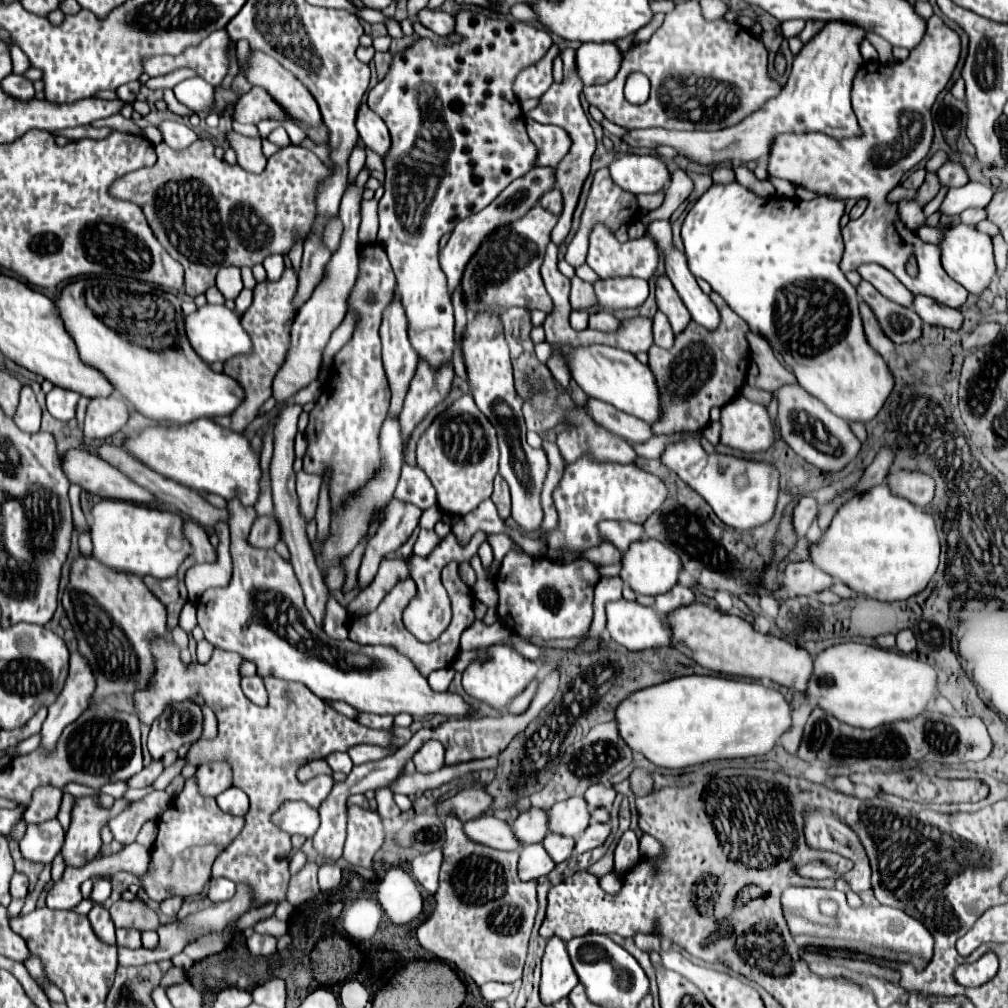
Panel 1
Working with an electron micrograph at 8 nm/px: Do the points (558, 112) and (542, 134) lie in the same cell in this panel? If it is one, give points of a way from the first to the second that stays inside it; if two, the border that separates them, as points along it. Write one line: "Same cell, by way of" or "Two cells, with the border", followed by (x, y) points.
Two cells, with the border (526, 117), (531, 117), (538, 121), (538, 123), (560, 126), (566, 130), (567, 136), (570, 136), (570, 150), (553, 168)

